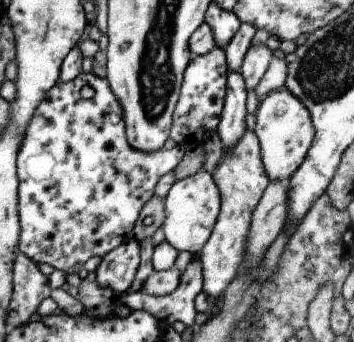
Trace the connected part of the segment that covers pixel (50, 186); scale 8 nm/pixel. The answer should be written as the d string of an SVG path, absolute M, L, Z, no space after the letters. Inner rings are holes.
M81 71L74 79L70 79L70 81L62 82L57 80L46 91L44 99L36 105L36 109L34 109L34 113L32 113L28 125L26 125L26 131L24 131L24 137L22 137L22 143L20 143L16 155L17 203L20 225L19 252L22 255L26 255L35 264L48 263L50 267L58 271L63 271L66 274L78 273L82 269L82 264L88 261L90 257L98 256L101 258L103 255L106 255L107 251L118 247L120 243L126 243L126 241L133 239L132 229L134 229L134 224L136 223L136 219L138 219L140 208L155 193L156 181L160 177L168 175L176 167L176 163L182 159L183 153L178 146L174 146L171 149L158 149L158 151L152 151L152 153L142 153L138 149L132 149L126 141L124 121L122 121L122 109L120 109L116 97L114 97L114 93L110 91L105 78L98 78L92 72L84 73ZM84 86L94 91L94 95L89 99L83 99L80 96L80 90Z

